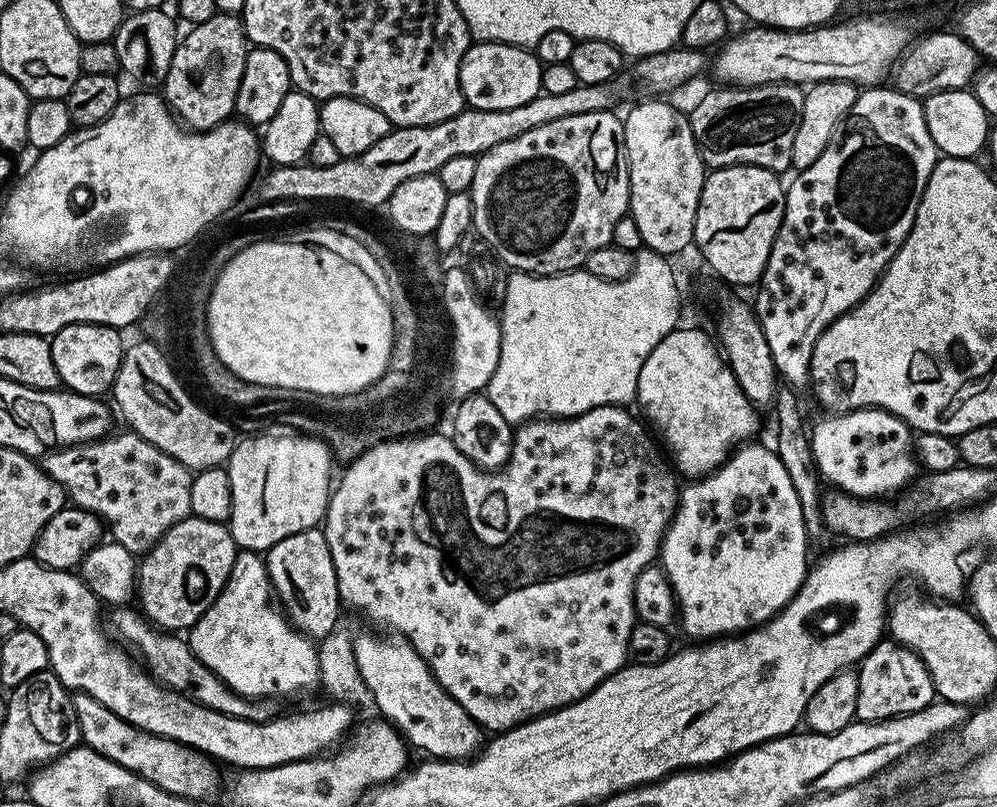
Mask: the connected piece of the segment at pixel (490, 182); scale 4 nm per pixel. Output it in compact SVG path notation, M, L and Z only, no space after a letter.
M615 111L591 112L590 114L574 114L570 118L558 118L558 122L546 122L546 126L538 126L534 130L526 130L518 138L510 138L510 142L502 142L489 152L480 155L474 170L474 182L470 189L474 202L474 218L472 228L481 241L484 240L489 249L498 257L501 265L509 264L509 269L518 272L532 273L535 276L556 276L559 272L573 272L583 269L586 258L594 254L594 250L602 250L602 246L612 243L614 226L618 226L618 218L629 215L628 195L628 159L624 149L624 122Z

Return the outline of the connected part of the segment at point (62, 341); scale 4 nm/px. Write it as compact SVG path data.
M71 324L51 337L54 370L58 370L61 385L69 392L83 396L103 397L113 387L120 363L123 362L126 341L117 329L101 324Z

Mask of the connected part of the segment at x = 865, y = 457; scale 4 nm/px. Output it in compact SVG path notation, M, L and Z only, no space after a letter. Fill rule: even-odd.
M859 408L853 412L838 412L825 417L825 420L818 421L810 428L813 460L825 485L851 496L861 496L863 500L871 500L903 493L917 479L914 432L905 420L881 408Z

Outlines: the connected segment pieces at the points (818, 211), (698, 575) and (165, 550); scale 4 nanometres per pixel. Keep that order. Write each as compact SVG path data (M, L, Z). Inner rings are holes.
M868 86L834 130L826 150L810 166L795 173L784 193L782 226L774 238L766 270L755 289L754 311L766 334L777 377L793 389L807 389L812 374L812 355L818 338L842 314L861 304L898 254L906 234L914 226L918 202L930 182L938 153L926 130L923 103L892 86Z
M745 443L716 471L680 488L676 513L660 544L658 560L676 598L678 624L680 620L685 634L693 636L691 639L696 642L727 638L759 628L791 602L808 575L810 537L798 493L776 452L756 443Z
M197 516L178 522L146 553L138 564L136 586L138 589L138 608L155 627L161 630L190 630L206 614L206 610L218 598L218 594L226 586L236 561L236 543L231 531L218 522L206 522Z

